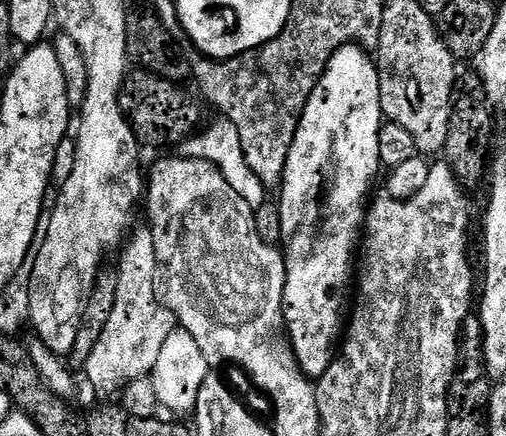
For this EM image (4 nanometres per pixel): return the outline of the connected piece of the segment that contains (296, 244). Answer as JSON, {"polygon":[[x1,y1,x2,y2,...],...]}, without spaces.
{"polygon":[[346,43,333,52,333,57,325,64,325,70,321,72,321,77,317,81,317,86,311,91,304,109,301,110,301,118,295,131,295,139,291,143,291,151,287,155,285,170,281,172,279,184,279,204,281,206,281,241,283,242,283,252,285,254,285,290,283,291,283,303,285,304,285,330,289,333,289,342,293,345,295,359,299,363,302,373,310,379,319,379,329,370,335,356,335,345,333,340,340,338,343,333,343,317,341,321,341,304,345,301,344,285,349,281,349,264,354,264,353,248,358,248,359,234,362,232,367,212,367,202,370,200,371,192,369,188,373,185,373,180,377,177,377,172,383,169,379,155,379,137,383,124,383,114,381,112,381,80,377,74,377,67,372,56,360,44]]}

